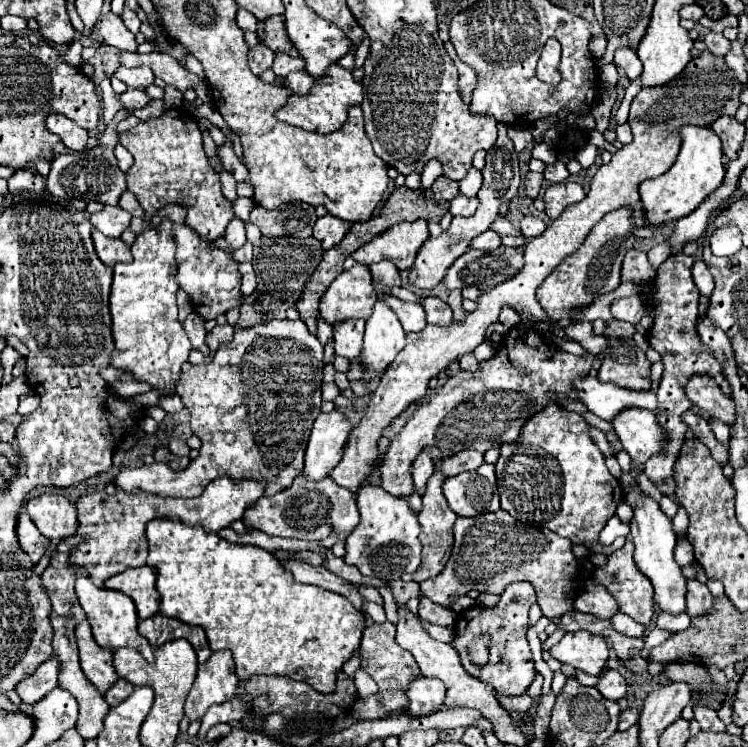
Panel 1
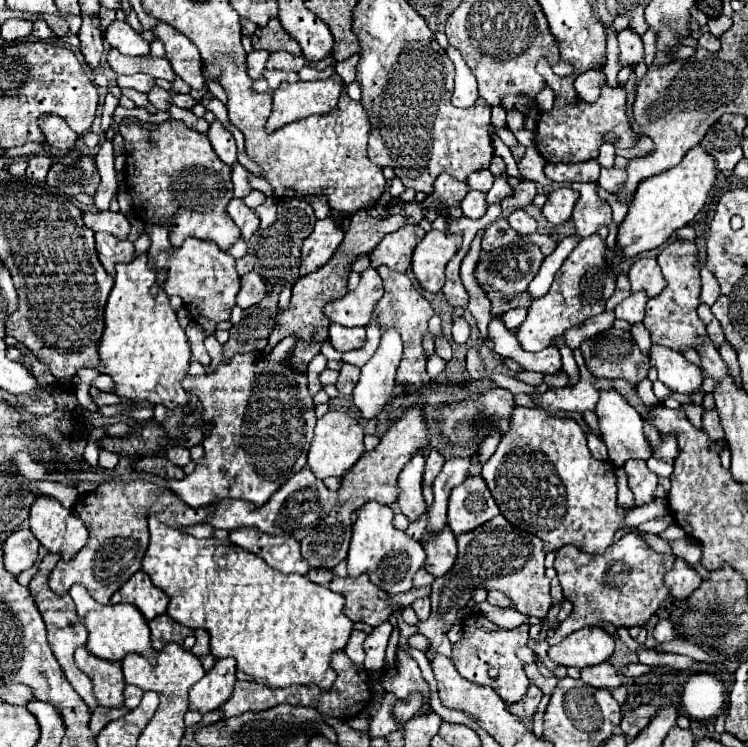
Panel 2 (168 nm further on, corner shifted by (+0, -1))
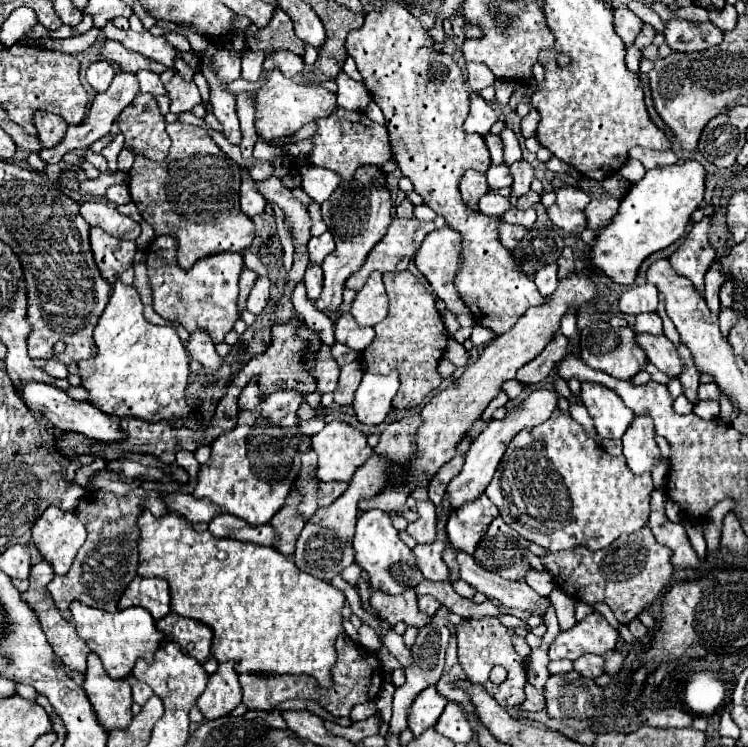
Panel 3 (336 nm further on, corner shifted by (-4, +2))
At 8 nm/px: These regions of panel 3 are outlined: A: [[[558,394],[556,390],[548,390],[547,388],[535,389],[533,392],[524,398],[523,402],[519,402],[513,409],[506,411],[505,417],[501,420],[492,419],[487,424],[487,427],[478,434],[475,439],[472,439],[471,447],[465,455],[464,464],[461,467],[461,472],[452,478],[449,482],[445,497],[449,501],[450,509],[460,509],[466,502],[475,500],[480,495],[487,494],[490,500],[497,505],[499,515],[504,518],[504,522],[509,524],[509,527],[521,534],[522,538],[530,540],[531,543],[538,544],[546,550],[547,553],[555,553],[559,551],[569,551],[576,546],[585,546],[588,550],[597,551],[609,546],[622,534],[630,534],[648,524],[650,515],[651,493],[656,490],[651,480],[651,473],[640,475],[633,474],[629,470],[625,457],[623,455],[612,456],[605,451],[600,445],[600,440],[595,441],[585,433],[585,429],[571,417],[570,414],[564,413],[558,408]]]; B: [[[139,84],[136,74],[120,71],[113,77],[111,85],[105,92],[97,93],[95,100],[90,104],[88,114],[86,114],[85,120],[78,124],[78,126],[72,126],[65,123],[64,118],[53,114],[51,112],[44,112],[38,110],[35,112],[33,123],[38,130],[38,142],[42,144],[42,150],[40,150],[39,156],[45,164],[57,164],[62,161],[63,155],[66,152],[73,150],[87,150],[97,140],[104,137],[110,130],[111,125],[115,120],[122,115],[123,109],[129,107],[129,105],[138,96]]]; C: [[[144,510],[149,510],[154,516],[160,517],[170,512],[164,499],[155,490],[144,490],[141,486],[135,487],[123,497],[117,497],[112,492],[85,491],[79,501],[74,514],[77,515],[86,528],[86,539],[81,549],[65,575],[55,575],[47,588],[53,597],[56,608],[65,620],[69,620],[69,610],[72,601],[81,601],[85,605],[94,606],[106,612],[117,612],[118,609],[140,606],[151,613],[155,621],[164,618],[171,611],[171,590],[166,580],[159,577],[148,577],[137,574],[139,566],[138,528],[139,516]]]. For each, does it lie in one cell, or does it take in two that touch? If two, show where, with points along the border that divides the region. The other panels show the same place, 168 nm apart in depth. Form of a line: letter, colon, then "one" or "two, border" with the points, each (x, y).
A: two, border (556, 409), (547, 419), (531, 427), (522, 428), (510, 440), (484, 492)
B: two, border (70, 125), (65, 130), (64, 136), (56, 144), (43, 148)
C: two, border (137, 574), (118, 599), (118, 608)

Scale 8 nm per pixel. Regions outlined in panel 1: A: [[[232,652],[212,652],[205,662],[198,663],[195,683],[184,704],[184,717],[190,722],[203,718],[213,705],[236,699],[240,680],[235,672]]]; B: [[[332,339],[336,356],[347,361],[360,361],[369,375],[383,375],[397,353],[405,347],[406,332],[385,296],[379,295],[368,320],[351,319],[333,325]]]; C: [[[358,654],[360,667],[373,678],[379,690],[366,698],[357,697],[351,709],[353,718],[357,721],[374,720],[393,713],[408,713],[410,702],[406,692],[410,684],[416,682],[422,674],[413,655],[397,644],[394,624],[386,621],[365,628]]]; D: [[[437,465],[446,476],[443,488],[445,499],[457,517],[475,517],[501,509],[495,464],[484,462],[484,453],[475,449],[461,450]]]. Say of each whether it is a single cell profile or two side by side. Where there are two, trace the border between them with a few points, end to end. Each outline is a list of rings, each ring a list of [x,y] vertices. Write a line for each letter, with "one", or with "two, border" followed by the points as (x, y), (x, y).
A: one
B: two, border (366, 320), (363, 333), (363, 353), (359, 359)
C: one
D: two, border (484, 463), (475, 469), (461, 471), (446, 477)

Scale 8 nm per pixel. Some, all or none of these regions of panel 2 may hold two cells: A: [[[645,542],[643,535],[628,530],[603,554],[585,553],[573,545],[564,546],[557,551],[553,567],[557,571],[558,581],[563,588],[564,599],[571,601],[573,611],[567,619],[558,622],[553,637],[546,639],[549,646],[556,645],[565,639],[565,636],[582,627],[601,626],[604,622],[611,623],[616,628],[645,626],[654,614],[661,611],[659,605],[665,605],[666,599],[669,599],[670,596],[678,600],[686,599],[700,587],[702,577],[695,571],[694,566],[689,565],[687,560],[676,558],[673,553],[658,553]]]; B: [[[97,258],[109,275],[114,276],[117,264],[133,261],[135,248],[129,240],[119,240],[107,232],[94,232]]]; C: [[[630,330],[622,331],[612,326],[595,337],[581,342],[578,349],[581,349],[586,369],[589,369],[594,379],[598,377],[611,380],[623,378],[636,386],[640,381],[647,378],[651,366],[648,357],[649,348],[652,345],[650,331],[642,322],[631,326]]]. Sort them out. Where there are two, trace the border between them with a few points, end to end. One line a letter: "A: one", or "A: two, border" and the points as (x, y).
A: two, border (676, 558), (663, 578), (670, 595)
B: one
C: two, border (630, 331), (638, 348), (647, 355)

